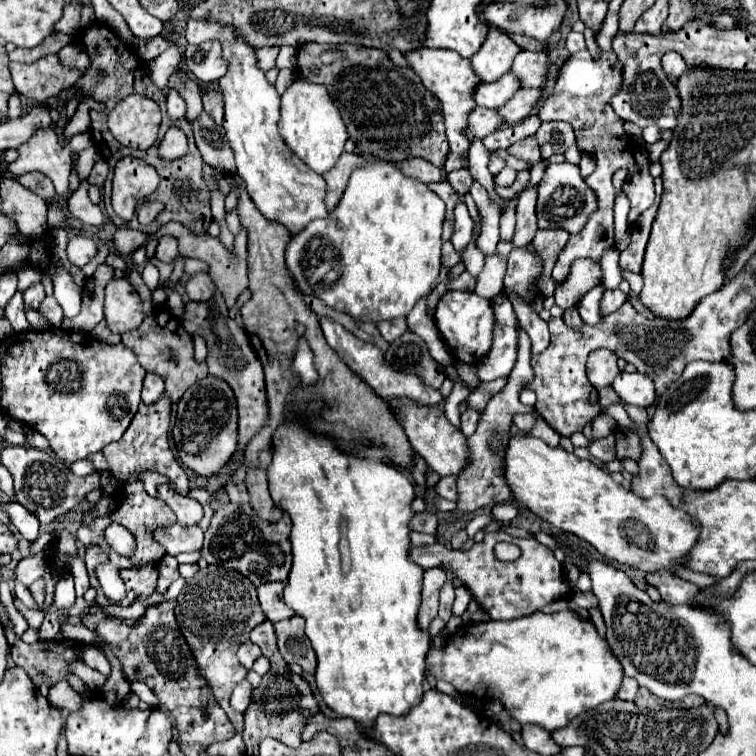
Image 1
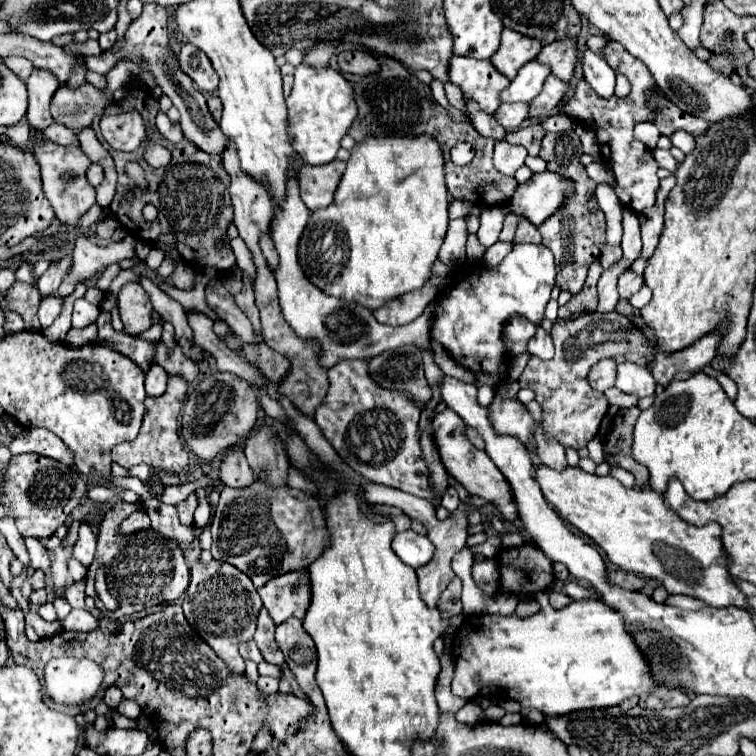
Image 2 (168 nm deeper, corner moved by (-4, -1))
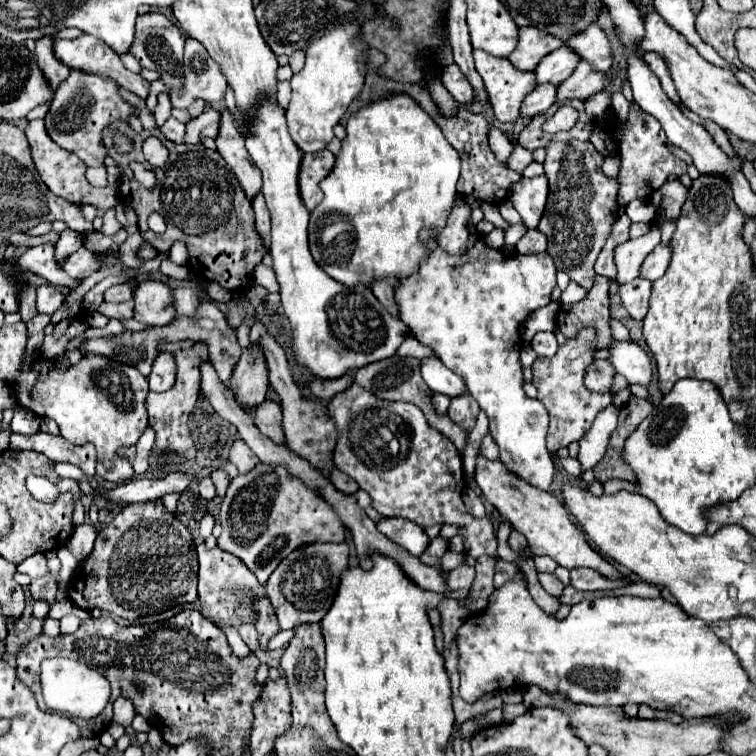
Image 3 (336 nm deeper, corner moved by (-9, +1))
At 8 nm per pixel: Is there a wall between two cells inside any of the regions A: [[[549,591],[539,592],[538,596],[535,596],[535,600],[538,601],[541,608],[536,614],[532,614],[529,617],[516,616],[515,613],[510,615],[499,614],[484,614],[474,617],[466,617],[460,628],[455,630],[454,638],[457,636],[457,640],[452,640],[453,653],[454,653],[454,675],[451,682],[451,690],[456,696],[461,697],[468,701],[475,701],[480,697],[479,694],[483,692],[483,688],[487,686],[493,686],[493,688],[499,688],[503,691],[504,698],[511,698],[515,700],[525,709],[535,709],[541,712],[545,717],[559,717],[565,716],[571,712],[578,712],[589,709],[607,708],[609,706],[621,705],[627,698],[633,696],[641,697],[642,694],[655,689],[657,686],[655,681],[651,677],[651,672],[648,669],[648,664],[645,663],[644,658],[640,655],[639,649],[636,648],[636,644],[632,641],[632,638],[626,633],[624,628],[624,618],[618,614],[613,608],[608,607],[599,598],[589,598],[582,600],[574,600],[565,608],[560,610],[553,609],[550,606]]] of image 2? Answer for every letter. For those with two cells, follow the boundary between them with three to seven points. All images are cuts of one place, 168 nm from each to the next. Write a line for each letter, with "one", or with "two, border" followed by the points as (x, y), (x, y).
A: one

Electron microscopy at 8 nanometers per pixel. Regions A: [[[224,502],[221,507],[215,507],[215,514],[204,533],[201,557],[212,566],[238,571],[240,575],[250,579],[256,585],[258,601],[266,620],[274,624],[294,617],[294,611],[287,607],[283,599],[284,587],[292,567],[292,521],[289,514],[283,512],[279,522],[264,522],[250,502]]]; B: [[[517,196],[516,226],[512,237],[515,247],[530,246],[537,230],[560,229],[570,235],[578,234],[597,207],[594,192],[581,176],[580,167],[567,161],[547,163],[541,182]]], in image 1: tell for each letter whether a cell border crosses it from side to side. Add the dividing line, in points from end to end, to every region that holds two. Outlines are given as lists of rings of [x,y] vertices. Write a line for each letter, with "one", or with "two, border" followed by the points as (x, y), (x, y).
A: two, border (285, 582), (267, 581), (256, 586)
B: two, border (536, 187), (535, 218), (538, 229)

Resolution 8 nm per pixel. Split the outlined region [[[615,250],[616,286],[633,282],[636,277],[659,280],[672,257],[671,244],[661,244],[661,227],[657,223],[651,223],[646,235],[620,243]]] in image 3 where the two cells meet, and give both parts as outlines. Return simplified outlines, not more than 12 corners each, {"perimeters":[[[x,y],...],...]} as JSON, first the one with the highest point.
{"perimeters":[[[661,227],[615,249],[616,286],[639,277],[644,259],[661,243]],[[657,244],[639,277],[652,282],[666,273],[671,244]]]}

